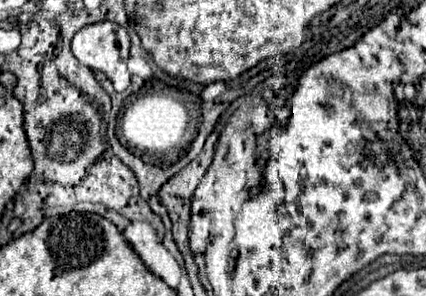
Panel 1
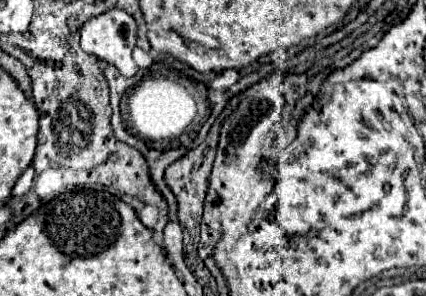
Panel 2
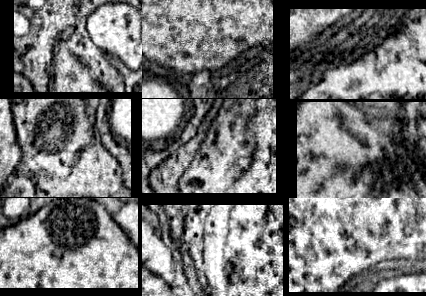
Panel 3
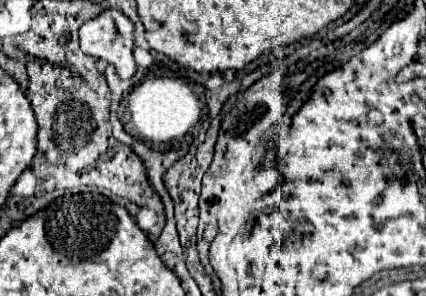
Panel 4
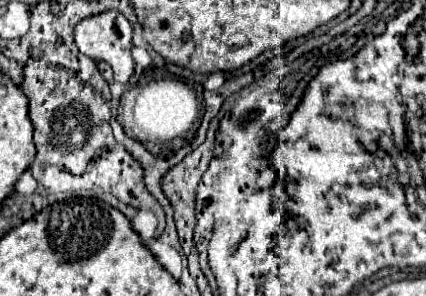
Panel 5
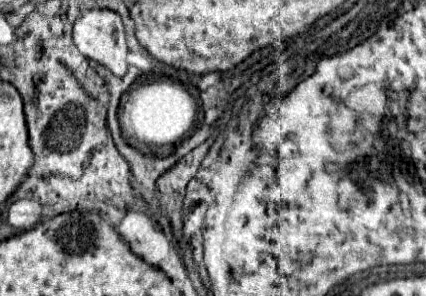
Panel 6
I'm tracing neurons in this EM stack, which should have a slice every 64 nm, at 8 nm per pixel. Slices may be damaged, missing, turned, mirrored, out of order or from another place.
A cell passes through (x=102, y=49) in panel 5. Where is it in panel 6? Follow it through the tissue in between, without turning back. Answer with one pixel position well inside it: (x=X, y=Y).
(x=98, y=34)

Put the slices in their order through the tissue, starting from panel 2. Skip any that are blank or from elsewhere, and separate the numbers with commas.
2, 4, 5, 1, 3, 6

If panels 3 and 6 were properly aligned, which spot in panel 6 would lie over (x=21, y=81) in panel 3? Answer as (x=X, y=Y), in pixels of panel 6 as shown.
(x=8, y=89)

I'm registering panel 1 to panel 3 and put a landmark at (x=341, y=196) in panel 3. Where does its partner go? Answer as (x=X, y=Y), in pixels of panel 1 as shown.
(x=330, y=183)

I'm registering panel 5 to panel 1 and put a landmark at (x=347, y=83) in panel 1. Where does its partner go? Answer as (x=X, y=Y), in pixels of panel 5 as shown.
(x=346, y=93)

